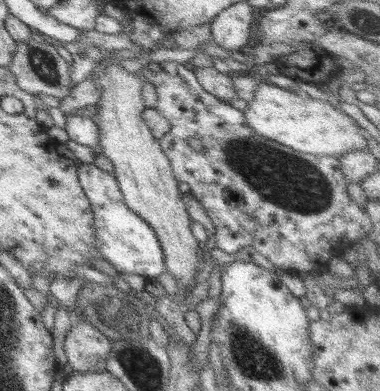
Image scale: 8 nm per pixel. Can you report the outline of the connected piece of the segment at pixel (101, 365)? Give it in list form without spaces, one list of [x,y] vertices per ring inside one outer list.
[[[84,321],[71,324],[70,330],[64,336],[63,349],[67,364],[71,371],[76,373],[94,373],[105,371],[105,361],[111,350],[110,339],[100,333],[92,324]]]

